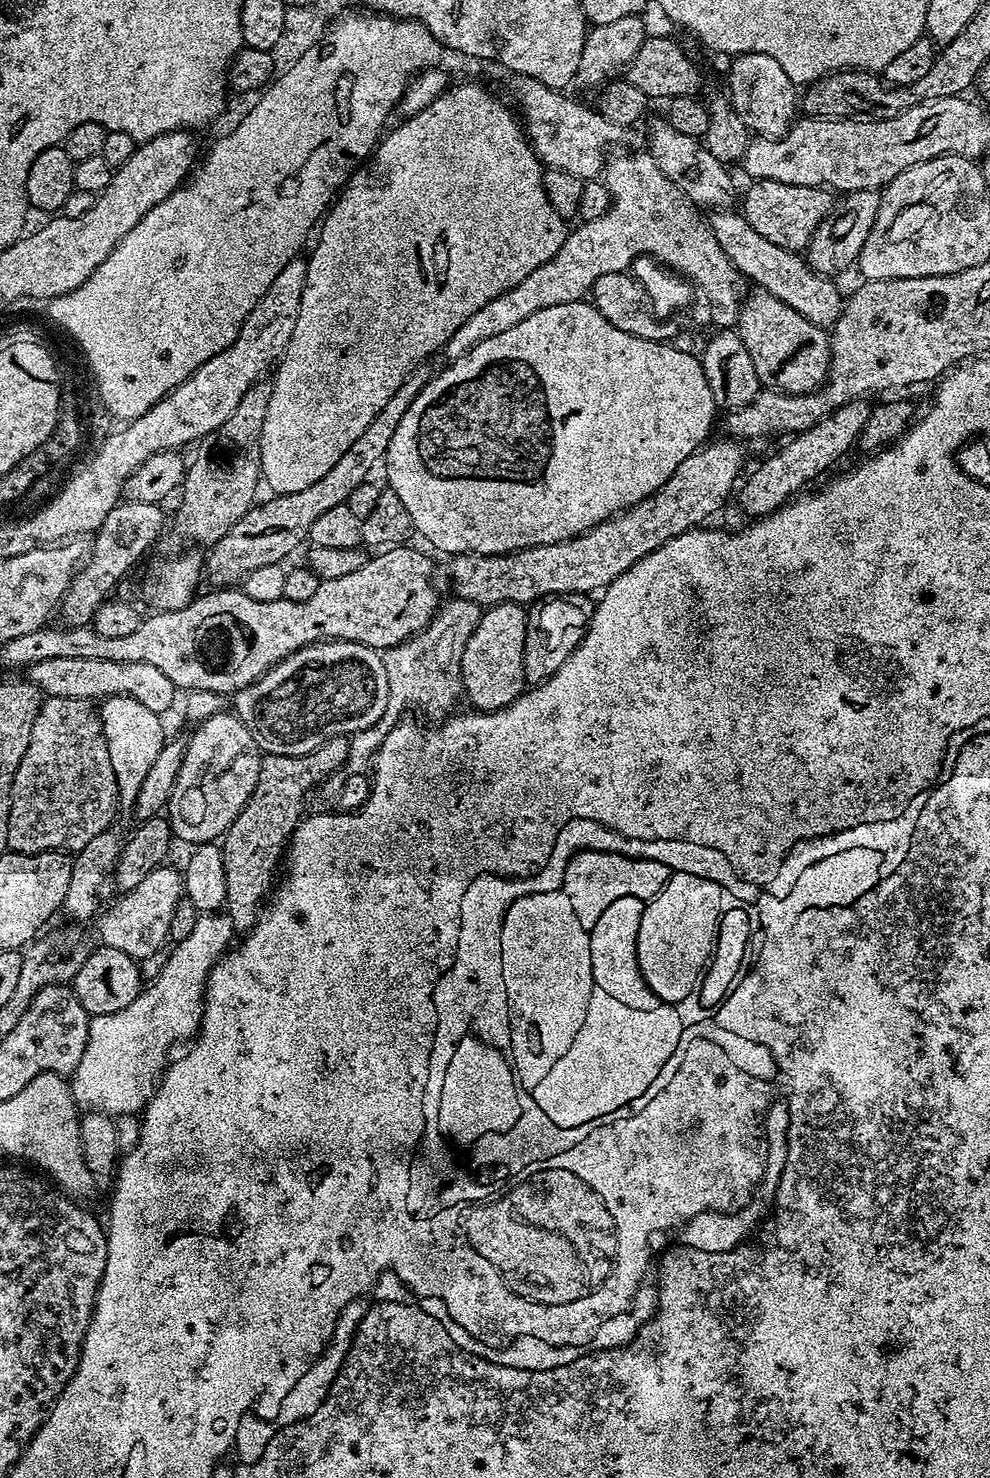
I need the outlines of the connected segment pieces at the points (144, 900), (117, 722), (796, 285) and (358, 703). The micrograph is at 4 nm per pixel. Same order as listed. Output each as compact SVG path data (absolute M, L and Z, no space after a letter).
M161 866L146 874L146 879L140 885L123 893L119 897L121 900L113 902L109 912L99 913L101 916L96 924L96 936L103 947L122 950L122 954L131 960L143 962L155 957L159 948L169 943L170 918L174 914L174 906L178 906L184 896L184 878L177 869L175 872L168 867Z
M123 694L109 695L99 705L98 715L104 737L108 739L110 766L114 766L116 771L118 801L121 805L135 805L142 781L146 779L146 770L150 770L154 758L166 743L164 724L160 721L163 719L157 713L146 710L146 706L142 706L142 702Z
M736 210L713 211L710 227L714 238L718 240L718 246L722 246L722 254L730 258L745 281L752 283L753 280L756 283L753 285L759 291L774 294L774 298L786 302L786 306L798 310L798 314L810 322L821 326L835 324L840 316L842 295L829 277L809 267L807 259L800 252L791 252L782 246L774 246L774 242L766 242L766 238L762 238L762 234L758 234L748 219Z
M320 640L316 644L307 644L305 648L300 648L297 652L291 652L286 658L282 658L269 672L257 678L253 684L235 693L234 700L236 700L234 714L251 730L254 742L260 747L261 753L269 756L301 756L302 754L310 754L310 750L318 750L318 746L322 746L322 742L326 742L330 738L335 736L351 737L353 732L365 732L365 730L373 728L380 721L388 701L388 679L384 669L384 657L377 649L367 648L358 642Z

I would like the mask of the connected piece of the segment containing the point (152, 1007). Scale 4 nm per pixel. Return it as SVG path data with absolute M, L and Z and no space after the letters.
M223 911L201 914L198 922L194 922L194 930L171 945L172 953L163 957L160 972L151 977L149 984L152 985L141 987L138 998L130 1006L89 1019L86 1048L70 1077L72 1096L81 1109L93 1108L116 1118L120 1155L138 1142L137 1114L143 1113L148 1099L156 1092L170 1060L168 1051L179 1040L191 1041L200 1031L208 975L233 943L232 936L232 920Z

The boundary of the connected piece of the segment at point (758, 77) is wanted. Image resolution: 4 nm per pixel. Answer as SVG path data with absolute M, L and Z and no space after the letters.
M757 52L733 56L729 64L726 95L749 133L760 138L785 136L798 116L798 88L786 78L786 70L768 54Z

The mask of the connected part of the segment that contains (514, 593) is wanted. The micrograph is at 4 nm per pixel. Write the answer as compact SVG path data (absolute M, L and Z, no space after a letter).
M735 438L723 439L697 448L657 492L580 536L497 556L483 556L477 552L453 555L448 564L448 576L456 591L453 593L461 600L481 606L527 606L546 596L567 596L569 592L592 594L607 588L618 574L630 570L634 562L646 558L646 554L658 550L658 546L670 542L670 538L711 521L708 519L727 502L728 495L731 492L733 495L745 471L745 445Z

